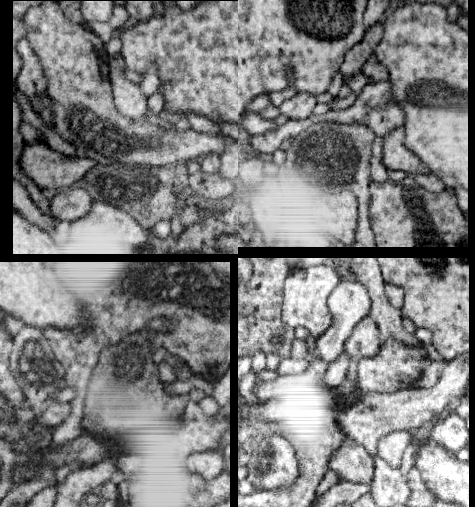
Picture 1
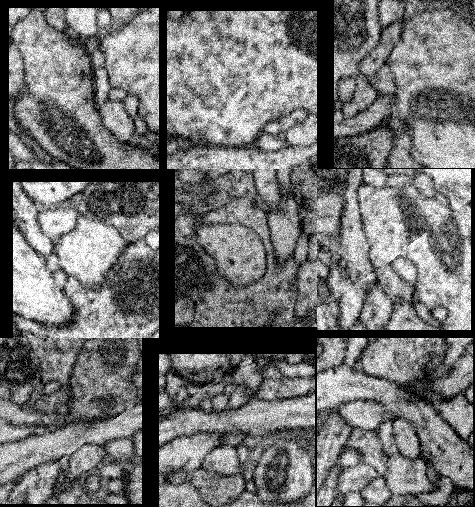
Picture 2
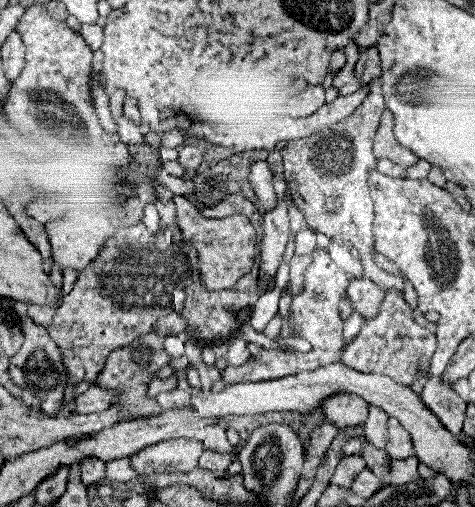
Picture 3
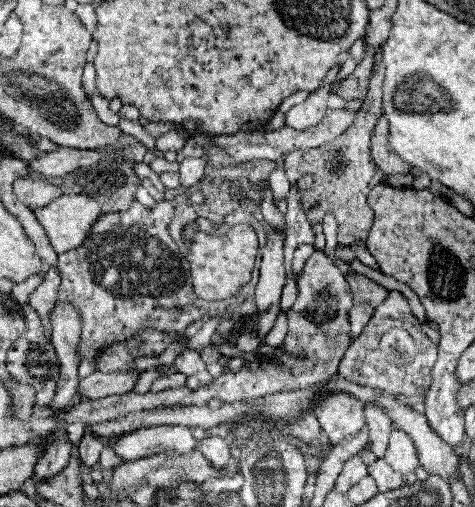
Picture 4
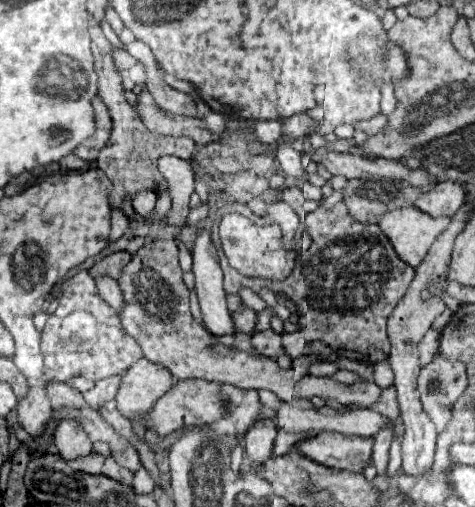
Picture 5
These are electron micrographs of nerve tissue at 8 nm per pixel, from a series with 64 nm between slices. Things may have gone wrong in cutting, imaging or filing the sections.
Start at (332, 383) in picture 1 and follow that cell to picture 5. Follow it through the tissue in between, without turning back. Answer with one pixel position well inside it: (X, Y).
(109, 291)

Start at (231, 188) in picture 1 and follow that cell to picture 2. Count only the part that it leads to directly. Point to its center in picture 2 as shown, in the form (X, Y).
(190, 176)

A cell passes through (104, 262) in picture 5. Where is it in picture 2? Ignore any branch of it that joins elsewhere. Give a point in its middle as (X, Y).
(376, 312)

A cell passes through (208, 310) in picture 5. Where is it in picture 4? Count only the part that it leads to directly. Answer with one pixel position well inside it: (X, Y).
(273, 276)

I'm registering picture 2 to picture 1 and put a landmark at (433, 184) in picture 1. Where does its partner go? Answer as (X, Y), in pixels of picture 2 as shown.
(427, 189)

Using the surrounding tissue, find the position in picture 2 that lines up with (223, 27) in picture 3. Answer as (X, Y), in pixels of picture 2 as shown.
(224, 56)

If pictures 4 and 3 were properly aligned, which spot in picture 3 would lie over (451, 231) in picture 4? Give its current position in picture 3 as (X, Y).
(449, 220)

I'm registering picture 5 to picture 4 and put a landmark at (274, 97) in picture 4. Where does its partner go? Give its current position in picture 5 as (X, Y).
(202, 83)

